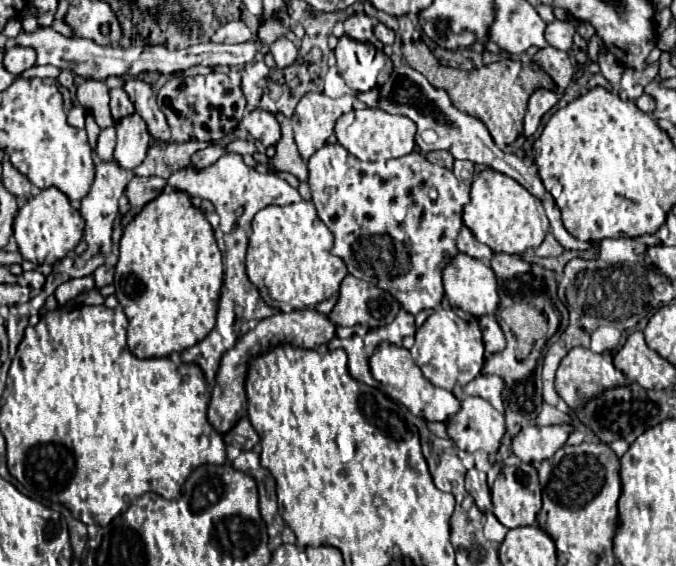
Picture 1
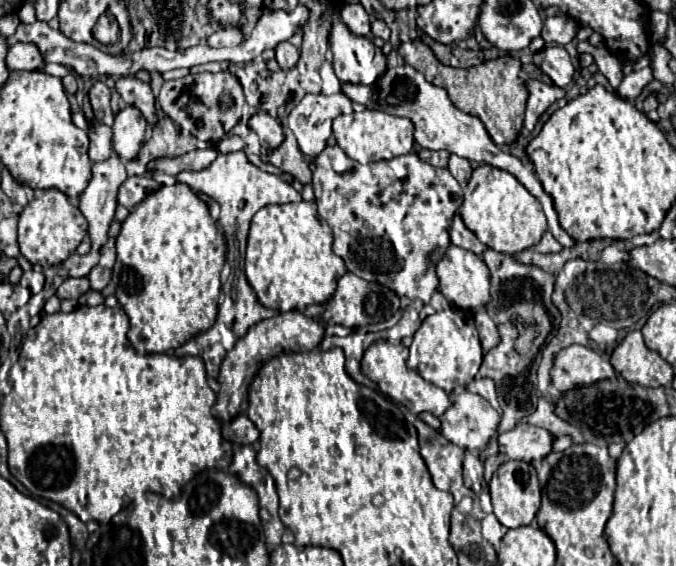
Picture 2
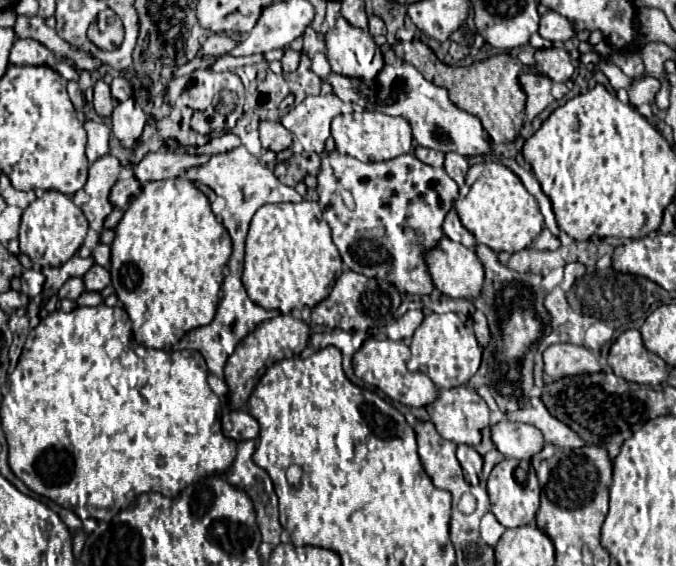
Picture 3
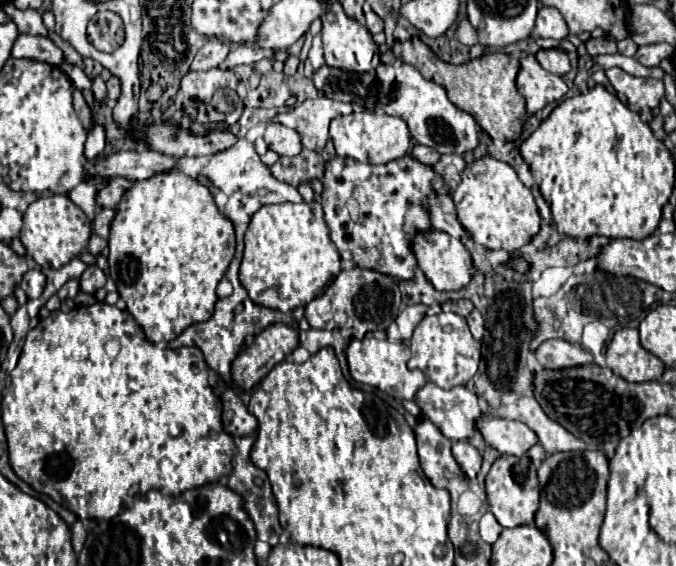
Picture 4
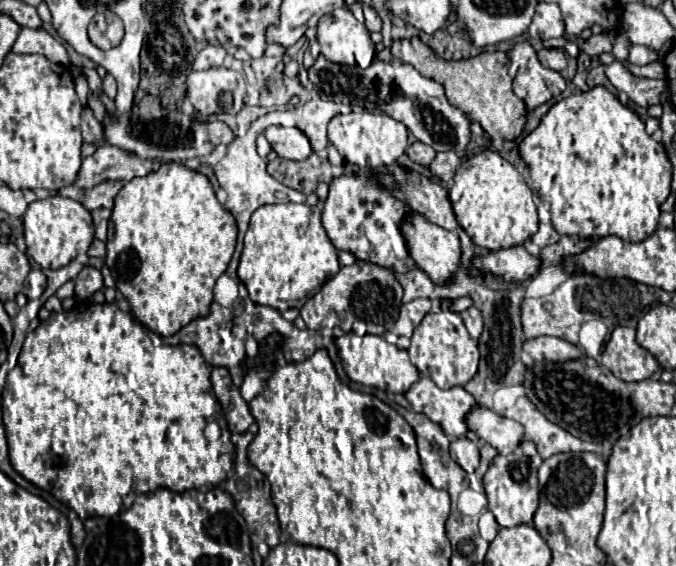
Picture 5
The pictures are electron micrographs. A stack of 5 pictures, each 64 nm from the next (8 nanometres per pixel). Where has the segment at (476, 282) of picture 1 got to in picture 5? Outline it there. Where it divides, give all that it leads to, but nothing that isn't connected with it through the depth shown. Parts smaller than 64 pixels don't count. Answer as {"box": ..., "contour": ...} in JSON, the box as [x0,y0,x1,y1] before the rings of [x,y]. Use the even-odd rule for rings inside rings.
{"box":[398,212,460,284],"contour":[[[414,212],[414,216],[406,216],[406,220],[402,224],[398,224],[398,228],[404,234],[406,248],[408,248],[410,256],[412,256],[412,260],[416,262],[416,266],[422,268],[436,284],[450,282],[450,278],[456,272],[458,262],[460,262],[458,234],[456,232],[446,232],[444,228],[438,228],[436,224],[430,224],[430,220],[426,220],[418,212]]]}

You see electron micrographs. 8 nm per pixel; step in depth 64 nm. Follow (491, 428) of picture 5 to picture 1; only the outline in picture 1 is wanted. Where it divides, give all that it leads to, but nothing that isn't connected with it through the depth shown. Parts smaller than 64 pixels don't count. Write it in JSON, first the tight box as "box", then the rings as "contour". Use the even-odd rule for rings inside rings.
{"box":[512,424,574,464],"contour":[[[524,424],[522,430],[512,438],[512,454],[518,456],[522,462],[538,464],[554,456],[556,450],[564,448],[570,432],[574,432],[572,426]]]}

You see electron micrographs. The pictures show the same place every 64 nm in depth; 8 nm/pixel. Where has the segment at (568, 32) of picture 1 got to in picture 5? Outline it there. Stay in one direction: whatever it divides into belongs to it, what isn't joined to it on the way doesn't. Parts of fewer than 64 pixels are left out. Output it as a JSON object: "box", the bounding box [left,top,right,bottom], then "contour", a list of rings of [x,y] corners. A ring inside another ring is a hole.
{"box":[528,2,564,40],"contour":[[[540,2],[536,6],[534,20],[528,28],[528,34],[534,40],[548,40],[548,38],[564,36],[564,20],[562,20],[558,4]]]}

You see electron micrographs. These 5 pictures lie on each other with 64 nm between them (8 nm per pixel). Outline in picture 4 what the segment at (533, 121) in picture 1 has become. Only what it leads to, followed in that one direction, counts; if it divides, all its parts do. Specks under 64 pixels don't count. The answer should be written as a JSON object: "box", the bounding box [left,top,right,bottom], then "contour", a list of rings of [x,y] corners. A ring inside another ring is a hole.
{"box":[516,54,568,116],"contour":[[[526,54],[518,62],[520,68],[516,76],[516,86],[526,100],[528,116],[542,110],[550,100],[560,100],[568,92],[566,82],[560,76],[544,70],[532,54]]]}

